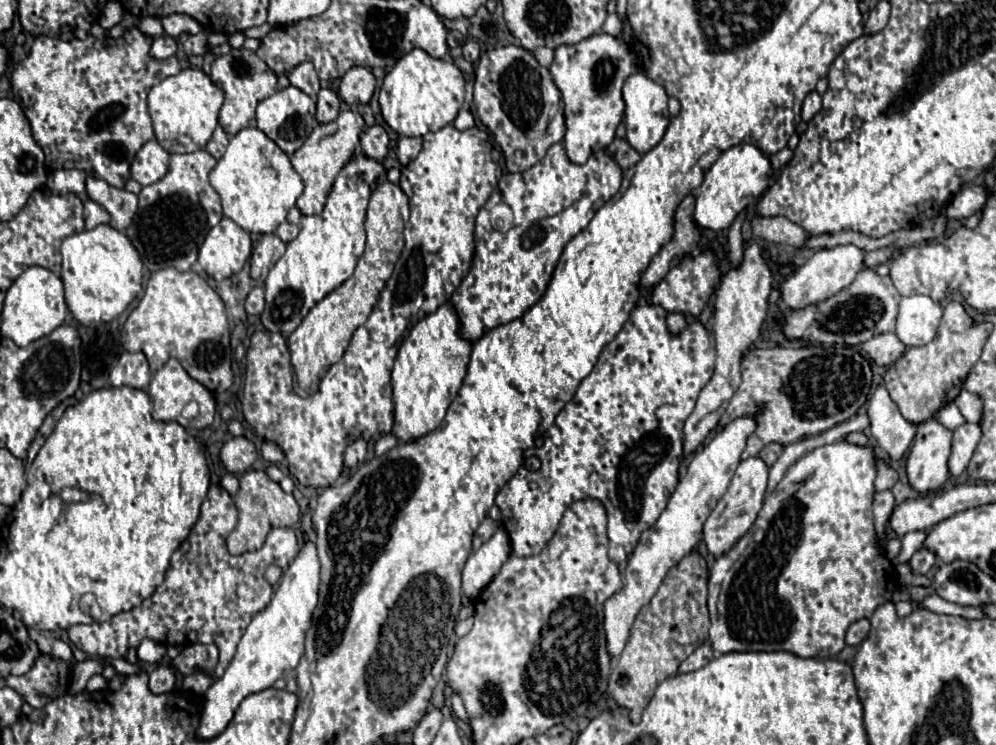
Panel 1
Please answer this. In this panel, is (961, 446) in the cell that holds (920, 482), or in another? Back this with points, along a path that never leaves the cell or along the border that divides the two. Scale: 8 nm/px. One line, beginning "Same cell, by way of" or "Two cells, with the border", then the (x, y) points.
Two cells, with the border (951, 479), (948, 471), (947, 462), (948, 457), (951, 453), (952, 431)

